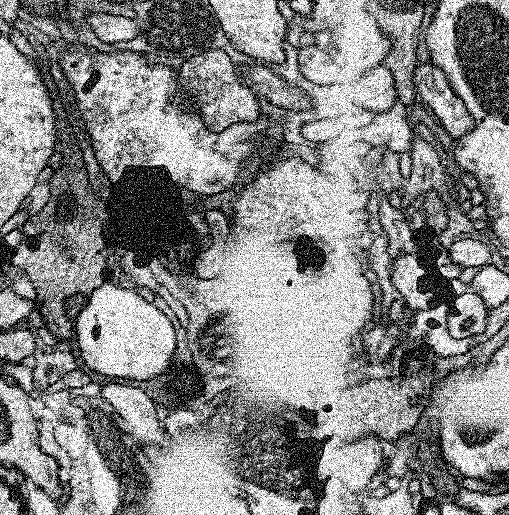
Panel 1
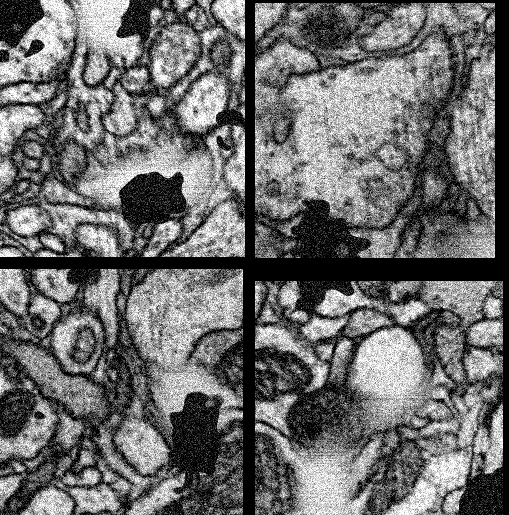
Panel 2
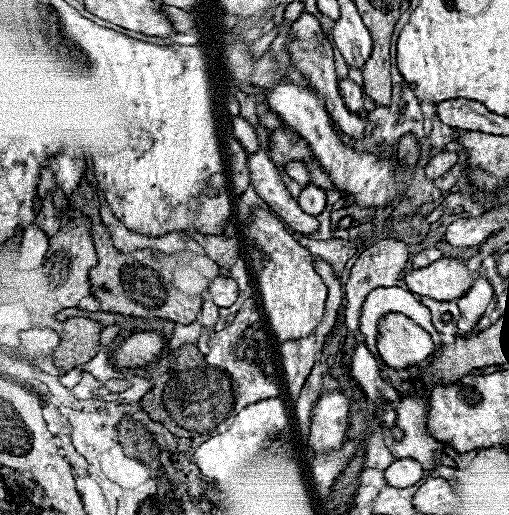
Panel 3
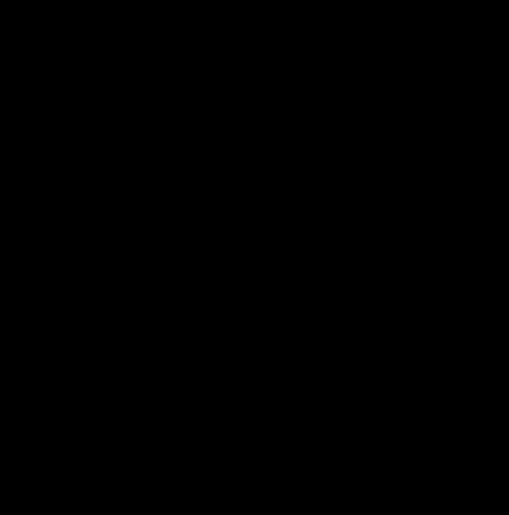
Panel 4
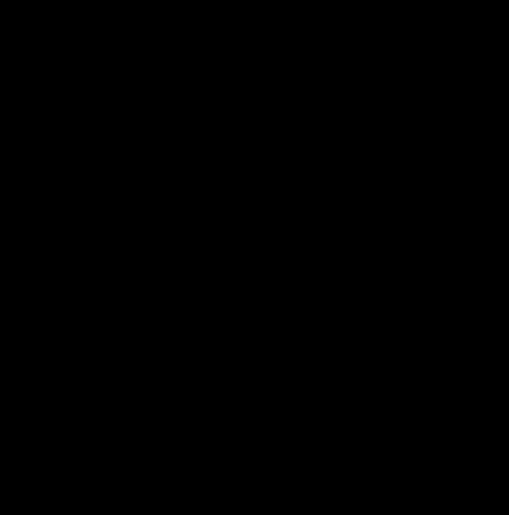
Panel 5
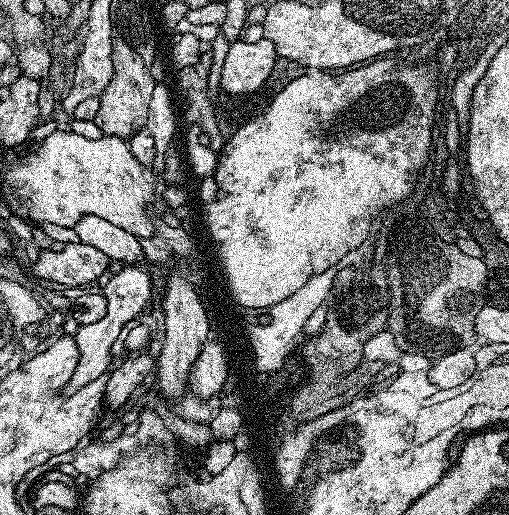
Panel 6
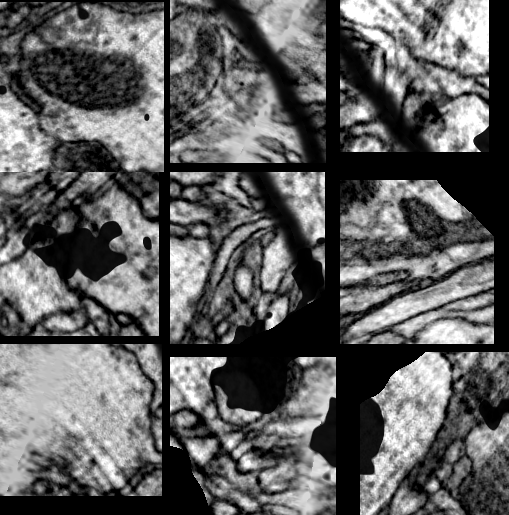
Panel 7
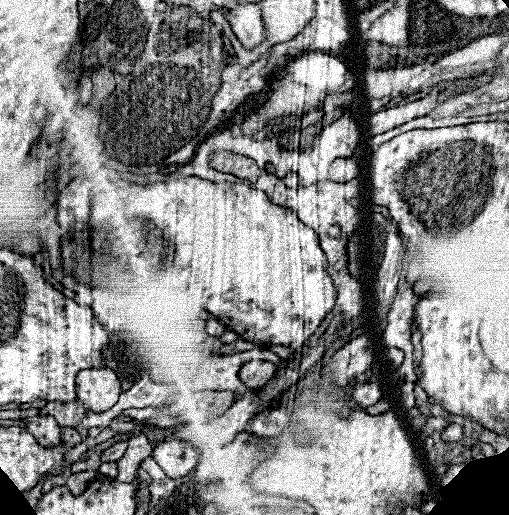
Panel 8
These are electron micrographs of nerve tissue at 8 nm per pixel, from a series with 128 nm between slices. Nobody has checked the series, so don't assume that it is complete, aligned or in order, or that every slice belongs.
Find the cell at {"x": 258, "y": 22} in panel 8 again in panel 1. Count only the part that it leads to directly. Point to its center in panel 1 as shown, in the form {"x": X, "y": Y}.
{"x": 3, "y": 309}

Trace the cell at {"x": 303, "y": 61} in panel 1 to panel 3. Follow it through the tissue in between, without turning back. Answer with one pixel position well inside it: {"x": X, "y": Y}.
{"x": 314, "y": 58}

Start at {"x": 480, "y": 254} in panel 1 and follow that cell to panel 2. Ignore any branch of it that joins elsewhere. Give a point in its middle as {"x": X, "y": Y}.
{"x": 25, "y": 222}

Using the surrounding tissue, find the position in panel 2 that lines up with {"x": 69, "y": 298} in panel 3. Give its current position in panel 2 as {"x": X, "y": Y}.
{"x": 452, "y": 302}

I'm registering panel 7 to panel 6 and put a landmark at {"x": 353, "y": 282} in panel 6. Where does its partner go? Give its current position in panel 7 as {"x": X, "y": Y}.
{"x": 181, "y": 144}

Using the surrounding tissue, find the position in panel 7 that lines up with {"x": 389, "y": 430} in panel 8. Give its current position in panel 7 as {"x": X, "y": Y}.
{"x": 200, "y": 240}

